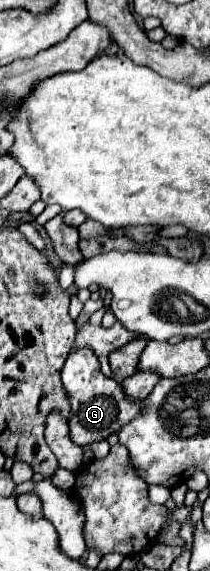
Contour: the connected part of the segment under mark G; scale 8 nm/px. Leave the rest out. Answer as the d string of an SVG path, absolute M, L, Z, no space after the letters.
M70 351L62 369L62 385L68 391L72 409L68 419L70 437L80 447L108 439L144 411L144 401L130 399L118 381L106 377L100 371L100 363L92 351Z

